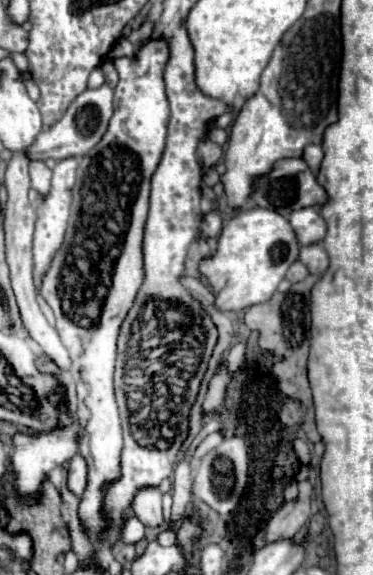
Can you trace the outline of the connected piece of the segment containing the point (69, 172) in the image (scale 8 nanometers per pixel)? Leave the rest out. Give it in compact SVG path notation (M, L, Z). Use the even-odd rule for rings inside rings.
M71 157L71 159L59 161L55 165L53 177L51 177L51 189L49 189L47 197L37 205L37 223L35 223L35 235L33 235L33 281L35 281L35 287L37 287L37 301L41 305L41 311L51 325L55 325L55 317L53 317L51 307L39 295L39 285L43 281L45 271L49 269L49 265L53 261L53 255L57 253L57 249L63 243L63 235L65 235L65 227L67 227L67 219L69 219L69 207L71 207L71 191L73 191L73 185L75 185L77 163L79 163L79 159Z

